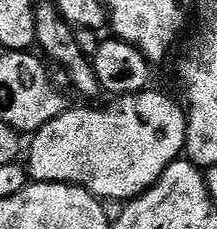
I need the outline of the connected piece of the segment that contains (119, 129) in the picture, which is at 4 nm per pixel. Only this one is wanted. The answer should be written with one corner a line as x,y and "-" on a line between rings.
147,90
144,92
133,92
131,96
120,96
113,101
111,108
106,108
101,112
98,108
74,108
67,107
64,114
60,114
56,118
52,118
52,122
44,125
39,132
33,133
31,144
28,144
28,152
30,148
30,160
28,159
28,171
31,181
36,184
75,184
78,188
83,188
86,192
92,193
103,202
109,200
122,200
121,202
129,202
135,200
136,197
142,196
154,183
157,182
164,174
164,170
168,170
168,166
172,166
172,162
176,162
186,151
186,121
188,112
181,103
178,104
170,96
165,96
162,92
154,92
155,90

